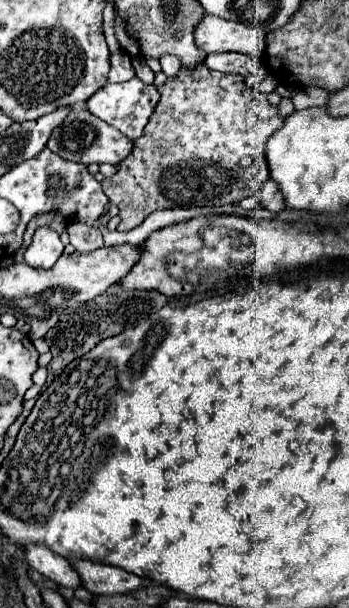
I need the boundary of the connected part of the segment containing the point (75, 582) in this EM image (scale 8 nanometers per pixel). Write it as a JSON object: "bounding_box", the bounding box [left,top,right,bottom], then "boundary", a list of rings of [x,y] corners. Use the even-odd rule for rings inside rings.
{"bounding_box":[26,544,84,590],"boundary":[[[32,544],[30,548],[26,548],[26,560],[32,568],[36,568],[38,572],[42,572],[50,580],[54,580],[58,586],[66,586],[72,590],[84,588],[84,584],[76,572],[76,568],[72,566],[72,562],[50,552],[42,544]]]}

